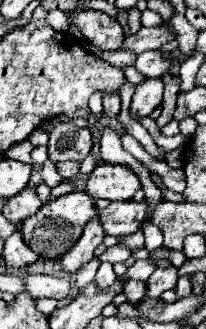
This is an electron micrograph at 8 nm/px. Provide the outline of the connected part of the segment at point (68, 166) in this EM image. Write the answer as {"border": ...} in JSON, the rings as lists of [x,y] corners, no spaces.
{"border":[[[61,161],[61,163],[57,163],[57,171],[59,171],[59,175],[61,175],[65,181],[75,179],[77,173],[79,173],[79,163],[73,163],[73,161]]]}

